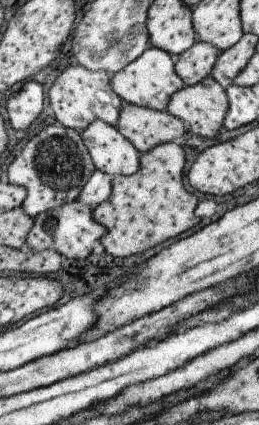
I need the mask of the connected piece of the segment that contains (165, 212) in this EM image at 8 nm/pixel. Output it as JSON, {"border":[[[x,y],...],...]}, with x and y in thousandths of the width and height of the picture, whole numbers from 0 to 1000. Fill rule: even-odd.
{"border":[[[660,334],[606,341],[564,360],[548,360],[541,393],[521,409],[432,416],[432,449],[417,471],[355,494],[359,513],[413,534],[413,551],[386,560],[386,569],[421,598],[475,607],[498,598],[560,593],[568,584],[629,574],[637,565],[660,565],[699,546],[722,546],[730,536],[768,527],[772,513],[749,506],[764,468],[761,461],[714,447],[707,400],[714,400],[714,355],[699,344]]]}

